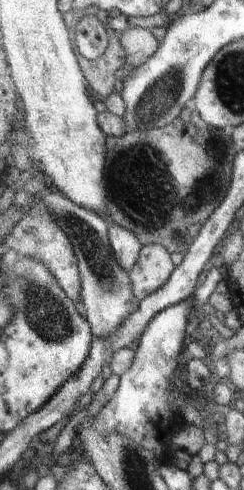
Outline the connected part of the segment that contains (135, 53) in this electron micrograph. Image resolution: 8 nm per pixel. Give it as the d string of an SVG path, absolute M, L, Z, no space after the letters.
M130 28L119 33L123 46L126 68L144 64L160 46L151 31L145 28Z

